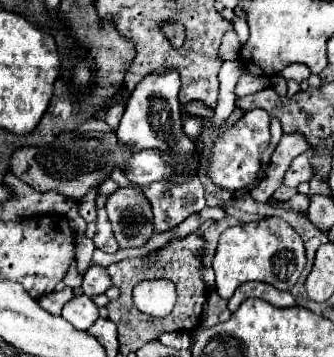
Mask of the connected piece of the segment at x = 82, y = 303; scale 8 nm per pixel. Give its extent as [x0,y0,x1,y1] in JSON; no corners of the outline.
[61,295,99,331]

